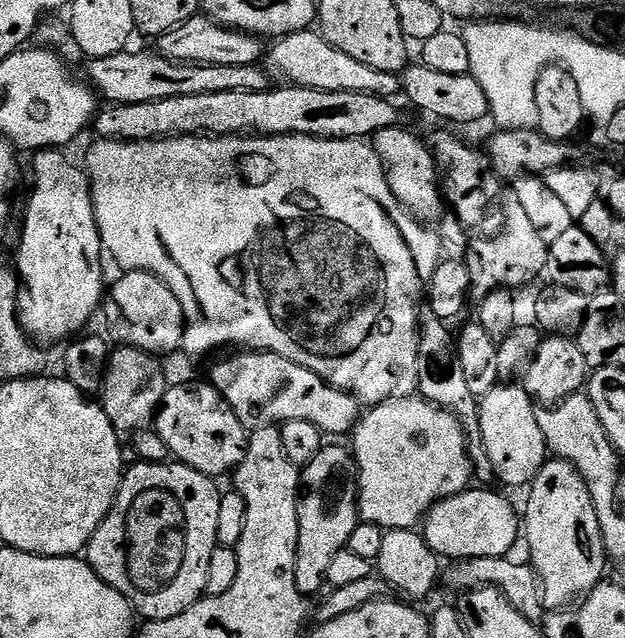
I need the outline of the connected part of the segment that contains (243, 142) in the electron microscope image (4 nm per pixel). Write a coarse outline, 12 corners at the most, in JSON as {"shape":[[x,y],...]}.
{"shape":[[101,138],[189,356],[417,392],[443,259],[372,143]]}

